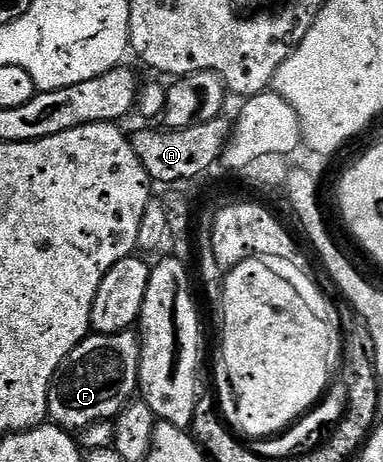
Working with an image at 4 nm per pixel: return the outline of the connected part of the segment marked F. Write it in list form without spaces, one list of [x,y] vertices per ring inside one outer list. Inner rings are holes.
[[[134,330],[112,335],[88,334],[55,370],[47,394],[47,414],[52,424],[79,433],[95,422],[114,420],[136,398],[139,390],[141,349]]]

